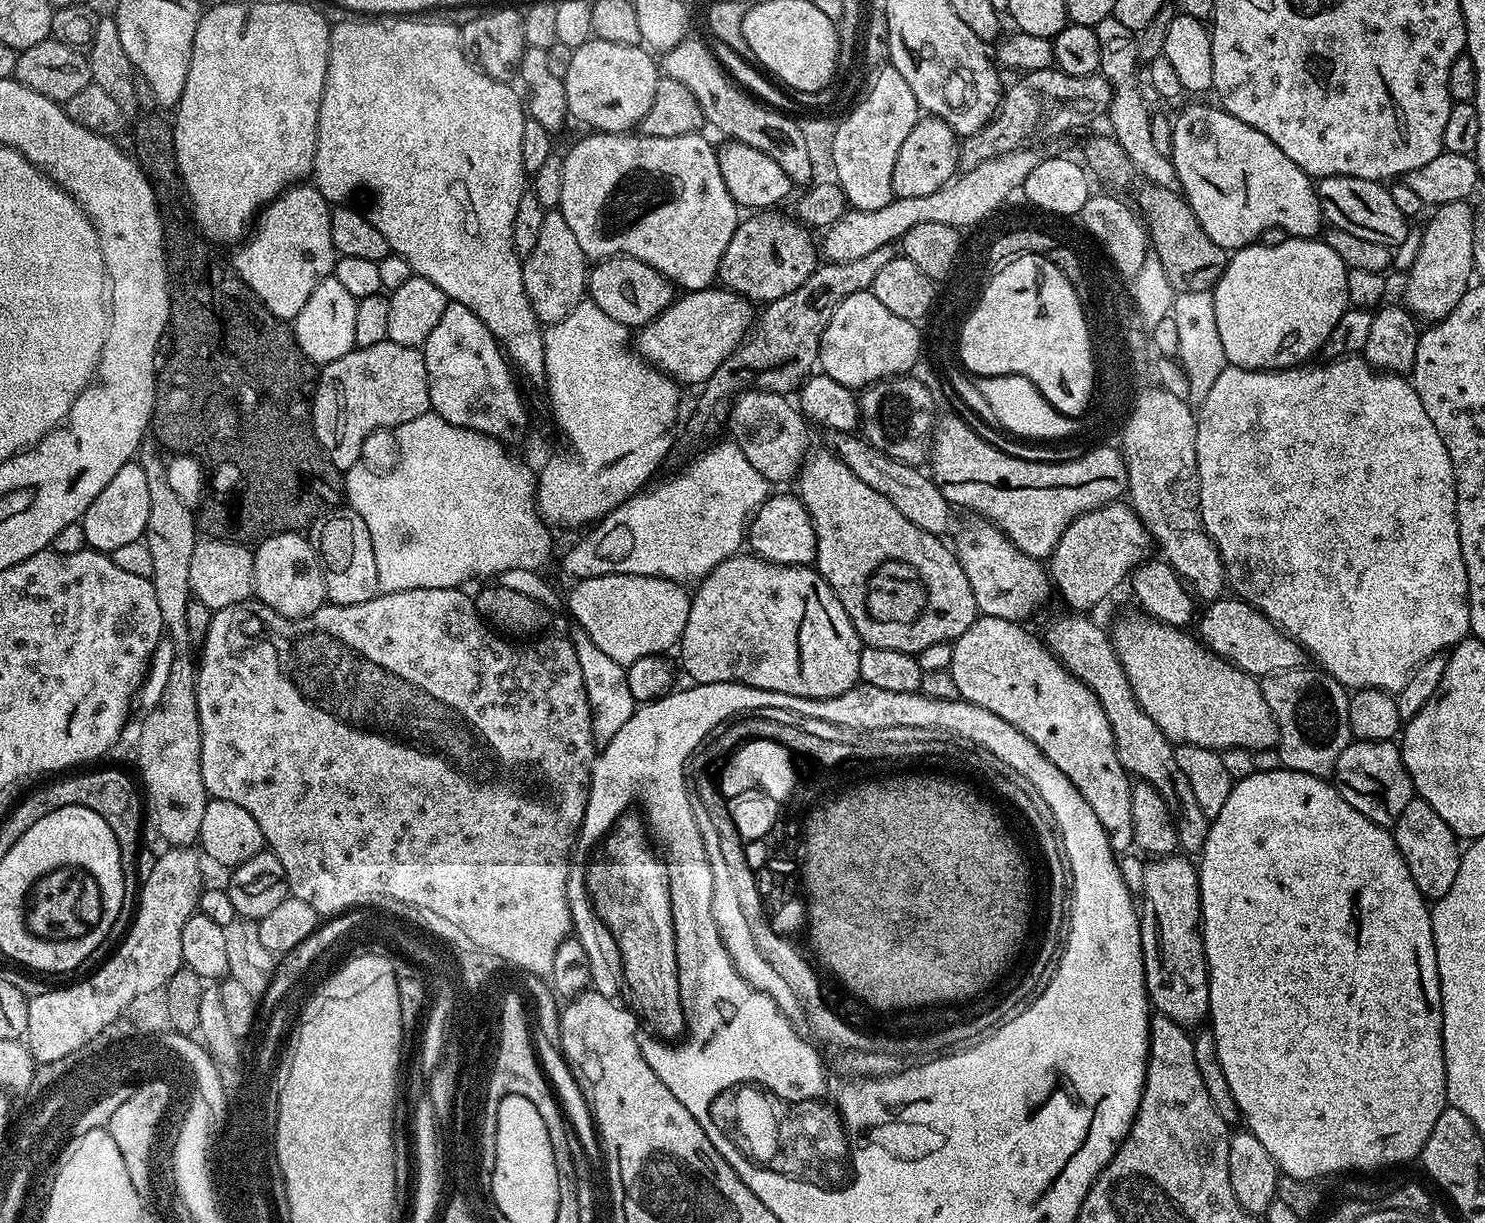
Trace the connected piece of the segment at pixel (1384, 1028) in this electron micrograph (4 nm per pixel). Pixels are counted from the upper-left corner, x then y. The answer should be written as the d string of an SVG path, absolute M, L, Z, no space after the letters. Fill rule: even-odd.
M1281 767L1273 772L1255 772L1250 778L1242 778L1233 783L1230 798L1226 798L1222 810L1210 821L1203 850L1198 853L1198 871L1200 874L1200 933L1204 943L1204 953L1208 963L1208 989L1210 1002L1208 1016L1210 1027L1217 1043L1218 1060L1221 1062L1222 1074L1226 1074L1230 1092L1239 1108L1239 1115L1248 1131L1252 1132L1262 1146L1266 1148L1270 1158L1286 1176L1299 1180L1319 1181L1319 1176L1336 1176L1339 1172L1372 1172L1375 1168L1388 1168L1391 1164L1404 1164L1407 1160L1416 1160L1420 1151L1426 1146L1426 1138L1430 1138L1430 1130L1434 1130L1434 1122L1438 1122L1438 1114L1449 1107L1446 1094L1446 1066L1444 1065L1444 1039L1442 1038L1442 994L1438 978L1438 962L1434 950L1434 934L1432 933L1432 914L1429 901L1414 886L1414 878L1410 878L1410 870L1394 842L1391 831L1385 825L1370 822L1366 814L1358 814L1346 798L1327 779L1301 772L1291 772Z

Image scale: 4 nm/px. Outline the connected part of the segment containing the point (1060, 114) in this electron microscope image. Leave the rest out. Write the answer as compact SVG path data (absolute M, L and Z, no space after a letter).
M1053 66L1046 70L1025 72L1003 89L996 115L982 130L959 141L961 169L967 170L990 162L1002 154L1017 152L1035 145L1035 140L1060 136L1071 128L1080 128L1105 115L1112 101L1112 86L1103 76L1071 76Z

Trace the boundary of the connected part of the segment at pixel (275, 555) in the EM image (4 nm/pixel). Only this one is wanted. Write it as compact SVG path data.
M283 532L277 536L267 536L255 545L252 554L252 566L254 568L254 582L252 590L255 599L261 604L270 606L278 614L282 614L288 620L306 618L314 614L314 610L324 607L328 600L326 594L326 584L324 582L324 570L320 563L317 549L311 539L307 540L307 535L299 532Z

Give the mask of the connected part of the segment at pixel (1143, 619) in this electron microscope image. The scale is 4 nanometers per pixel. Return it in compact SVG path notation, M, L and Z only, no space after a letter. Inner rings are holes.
M1139 615L1132 616L1129 620L1122 621L1116 629L1111 629L1112 645L1130 682L1130 690L1134 690L1134 698L1138 698L1138 706L1146 710L1154 726L1160 729L1165 738L1177 745L1193 744L1218 753L1230 748L1242 748L1253 753L1277 747L1280 738L1278 726L1274 722L1270 706L1266 706L1266 698L1262 698L1257 677L1246 674L1230 661L1215 656L1195 635L1187 636L1184 628L1175 628L1161 620Z

